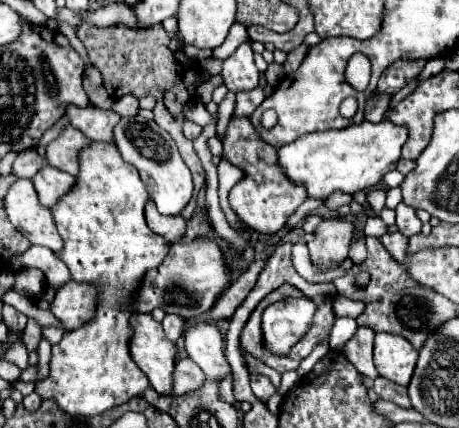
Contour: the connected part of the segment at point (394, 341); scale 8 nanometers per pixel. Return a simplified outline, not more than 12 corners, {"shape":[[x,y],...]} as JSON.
{"shape":[[375,334],[379,376],[407,386],[417,350],[397,334]]}

